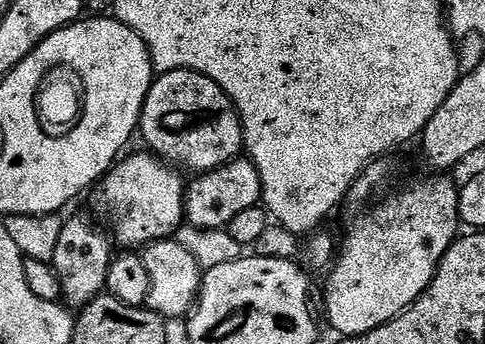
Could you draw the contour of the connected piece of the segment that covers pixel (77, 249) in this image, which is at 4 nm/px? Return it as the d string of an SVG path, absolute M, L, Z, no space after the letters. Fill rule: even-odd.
M67 218L63 223L57 248L52 254L50 263L61 280L62 301L68 307L87 306L93 299L106 291L107 273L113 261L113 253L111 254L113 242L108 231L103 230L98 230L87 218Z

